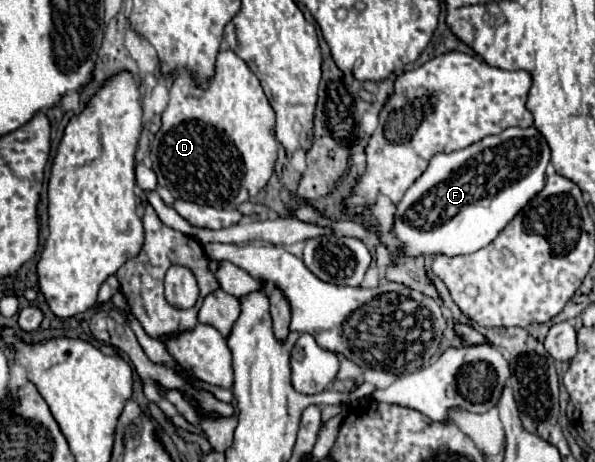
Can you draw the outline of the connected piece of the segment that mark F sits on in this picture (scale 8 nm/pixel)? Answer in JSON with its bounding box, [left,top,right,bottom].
[391,126,549,258]

